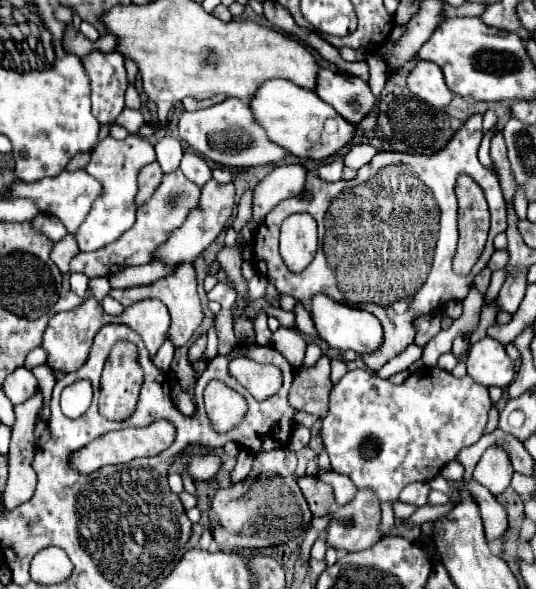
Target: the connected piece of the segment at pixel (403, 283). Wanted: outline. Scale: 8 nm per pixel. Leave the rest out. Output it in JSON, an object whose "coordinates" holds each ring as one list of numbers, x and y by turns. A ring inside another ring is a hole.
{"coordinates":[[483,114,469,116,469,120,463,122,463,126,453,134,453,138,431,156,377,152,373,160,359,170,357,178,349,182,339,180,327,184,319,180,319,176,309,172,305,188,313,192,313,198,309,202,297,200,297,196,287,198,279,202,259,224,259,232,253,240,257,270,279,292,291,294,301,302,309,302,317,292,321,292,349,306,353,304,361,310,369,310,375,318,379,318,385,330,385,338,381,348,369,354,371,372,379,372,385,362,389,362,391,358,401,354,409,344,413,344,413,320,417,316,437,310,451,300,463,300,467,296,475,274,487,266,489,256,493,254,495,234,507,228,505,200,501,196,497,174,481,166,477,158,477,150,483,136,481,122],[459,172,469,172,469,176,473,176,473,180,481,184,491,212,489,240,469,276,455,276,455,272,451,270,451,260,455,256,459,240,455,196,455,180],[293,212,307,212,319,224,317,254,313,262,299,274,291,272,279,254,279,226],[375,296,403,298,393,300,389,304,381,304,375,300]]}

